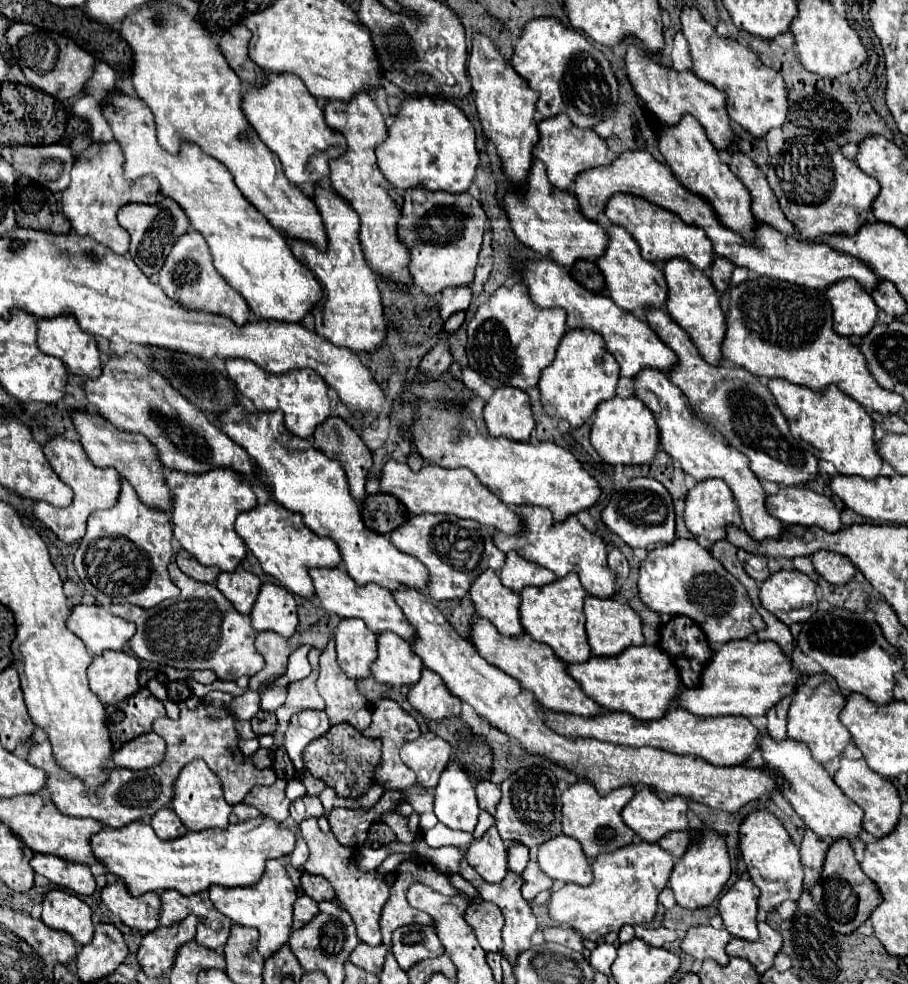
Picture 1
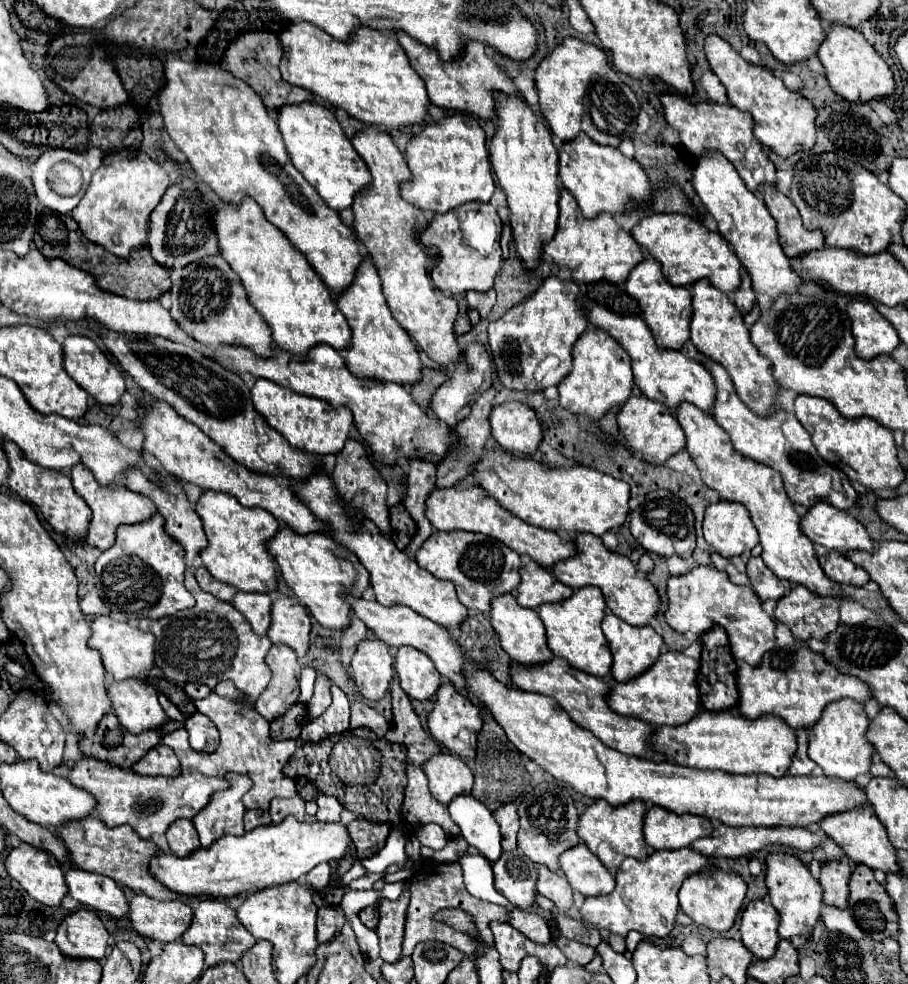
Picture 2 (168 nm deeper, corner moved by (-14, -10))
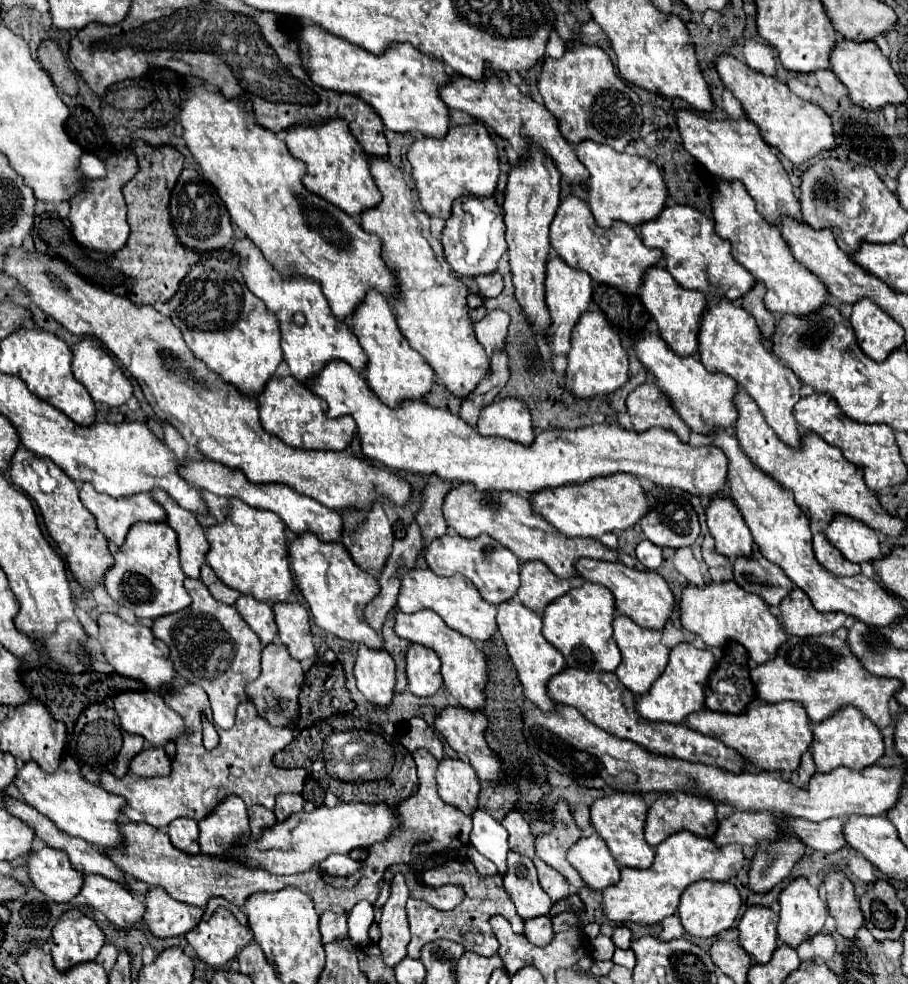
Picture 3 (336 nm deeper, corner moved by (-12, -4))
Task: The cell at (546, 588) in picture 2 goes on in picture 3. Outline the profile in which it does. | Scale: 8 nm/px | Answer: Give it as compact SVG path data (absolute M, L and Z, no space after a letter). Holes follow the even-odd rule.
M538 560L522 564L520 580L522 584L516 596L526 608L534 610L536 614L542 614L550 602L554 602L556 598L564 596L570 590L568 580L552 574L548 566L544 566L544 562Z

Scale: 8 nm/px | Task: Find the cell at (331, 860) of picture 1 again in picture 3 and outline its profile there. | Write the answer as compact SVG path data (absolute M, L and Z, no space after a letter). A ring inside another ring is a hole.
M396 874L392 880L392 890L390 898L382 908L380 916L380 952L382 960L388 966L396 966L404 956L406 956L406 946L410 942L410 930L408 930L408 920L406 920L406 900L410 898L408 884L404 874Z

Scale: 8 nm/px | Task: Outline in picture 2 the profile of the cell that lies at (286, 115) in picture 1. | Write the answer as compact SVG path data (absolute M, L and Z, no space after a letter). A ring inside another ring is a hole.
M294 104L278 110L278 128L286 142L286 150L292 158L294 168L316 188L316 192L330 204L332 210L346 210L352 206L356 194L370 188L372 176L368 166L346 138L332 110L320 104Z

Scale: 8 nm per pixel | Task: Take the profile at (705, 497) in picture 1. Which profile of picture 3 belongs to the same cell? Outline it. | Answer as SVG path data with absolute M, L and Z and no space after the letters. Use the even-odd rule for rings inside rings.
M712 498L706 508L706 524L716 542L716 552L728 558L738 558L740 554L752 552L754 538L732 498Z

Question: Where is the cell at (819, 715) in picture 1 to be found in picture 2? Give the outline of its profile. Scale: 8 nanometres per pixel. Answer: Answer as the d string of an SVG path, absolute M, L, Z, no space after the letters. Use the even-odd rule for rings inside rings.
M850 698L832 702L824 708L822 718L808 730L808 756L822 768L824 776L854 780L858 774L868 774L874 754L874 746L866 740L868 724L870 720L864 708Z

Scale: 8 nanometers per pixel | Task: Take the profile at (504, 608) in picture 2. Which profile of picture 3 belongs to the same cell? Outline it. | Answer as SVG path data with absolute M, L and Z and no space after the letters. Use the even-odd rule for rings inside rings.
M510 598L498 606L496 622L498 622L498 632L504 638L504 644L508 648L510 660L514 662L514 668L522 682L524 698L532 700L540 710L542 708L546 712L554 710L554 702L546 694L546 682L552 678L552 674L564 670L566 662L564 662L562 654L542 636L542 618L536 612L528 610L522 602Z

